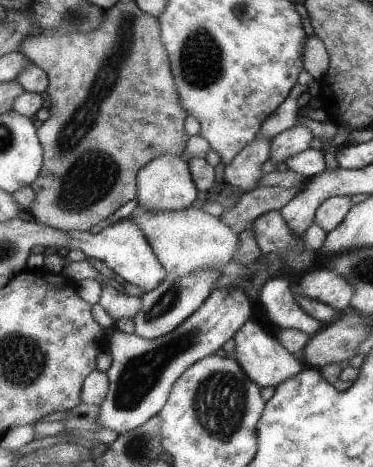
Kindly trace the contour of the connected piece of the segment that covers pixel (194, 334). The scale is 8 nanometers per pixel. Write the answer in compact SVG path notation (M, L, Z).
M217 287L208 298L179 327L155 339L127 334L113 327L113 335L107 337L112 355L109 368L109 395L102 403L100 419L102 427L122 434L139 427L165 405L174 381L196 361L214 354L234 337L237 330L251 318L250 300L243 288Z

